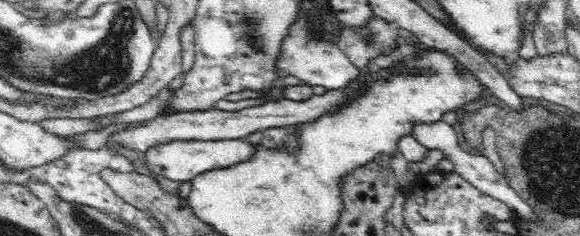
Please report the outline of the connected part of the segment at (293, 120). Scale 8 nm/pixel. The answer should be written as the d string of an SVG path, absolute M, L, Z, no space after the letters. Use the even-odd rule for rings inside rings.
M353 85L353 87L343 88L343 91L318 91L314 97L304 102L291 101L285 97L278 98L277 101L269 99L269 103L265 103L265 105L251 107L245 109L245 111L237 111L237 113L217 110L207 113L164 114L140 126L126 128L113 134L109 140L109 147L134 151L134 153L141 153L144 156L153 149L159 149L163 145L171 145L171 143L243 141L243 139L249 139L255 133L265 133L265 131L269 131L273 127L291 127L291 125L297 125L297 123L315 121L319 115L337 111L337 107L343 105L347 99L351 99L359 89L363 89L363 87Z

